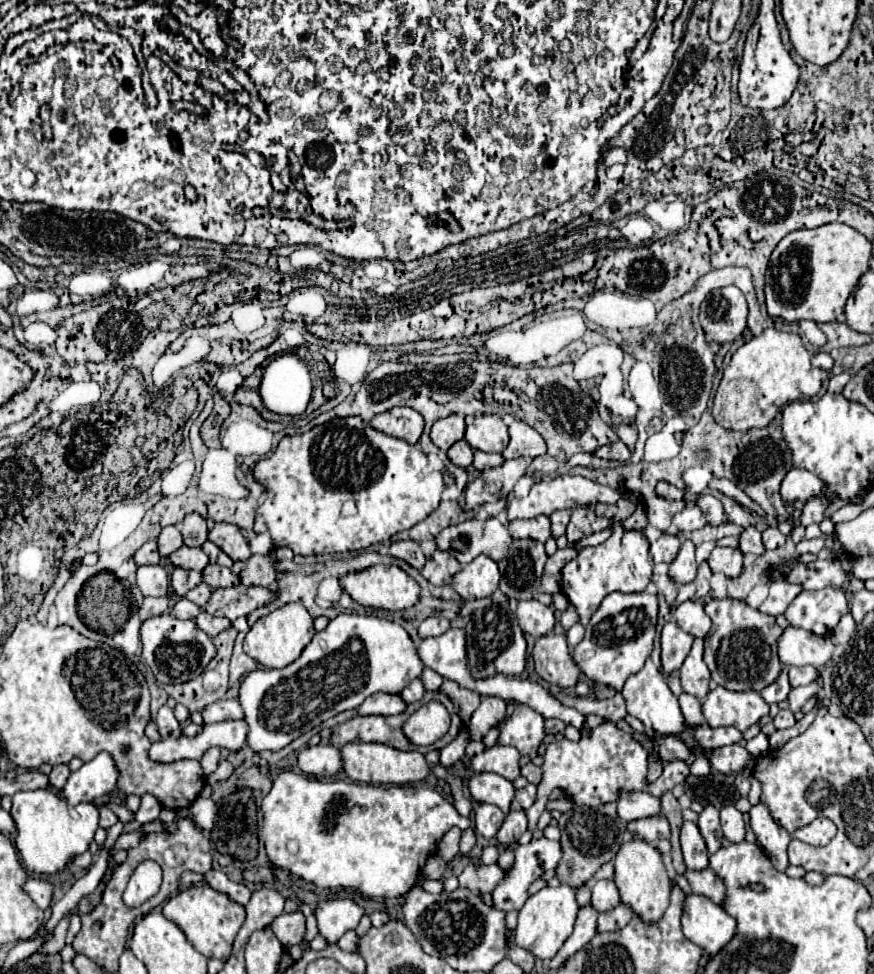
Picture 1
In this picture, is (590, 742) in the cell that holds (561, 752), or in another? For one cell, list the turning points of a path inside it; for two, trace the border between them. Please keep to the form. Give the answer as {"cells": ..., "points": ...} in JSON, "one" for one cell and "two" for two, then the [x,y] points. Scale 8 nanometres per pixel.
{"cells":"one","points":[[583,764]]}

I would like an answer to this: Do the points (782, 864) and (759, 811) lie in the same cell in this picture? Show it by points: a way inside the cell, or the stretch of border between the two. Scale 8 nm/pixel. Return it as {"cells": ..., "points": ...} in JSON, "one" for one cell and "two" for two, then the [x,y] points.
{"cells":"one","points":[[774,836]]}

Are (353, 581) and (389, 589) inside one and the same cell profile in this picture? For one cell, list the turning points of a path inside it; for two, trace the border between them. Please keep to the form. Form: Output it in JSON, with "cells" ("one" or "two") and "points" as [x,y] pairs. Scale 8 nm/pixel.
{"cells":"one","points":[[367,592]]}

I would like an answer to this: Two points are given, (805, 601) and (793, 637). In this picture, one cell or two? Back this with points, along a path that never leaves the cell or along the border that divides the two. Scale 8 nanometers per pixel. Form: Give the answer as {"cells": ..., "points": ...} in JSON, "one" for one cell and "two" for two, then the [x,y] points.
{"cells":"two","points":[[791,625],[795,626],[796,628],[803,628],[804,630],[808,630],[808,632],[813,632],[818,636],[829,636]]}

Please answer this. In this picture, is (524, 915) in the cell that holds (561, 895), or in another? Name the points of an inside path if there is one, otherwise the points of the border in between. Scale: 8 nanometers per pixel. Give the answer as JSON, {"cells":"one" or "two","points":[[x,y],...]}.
{"cells":"one","points":[[541,898]]}

